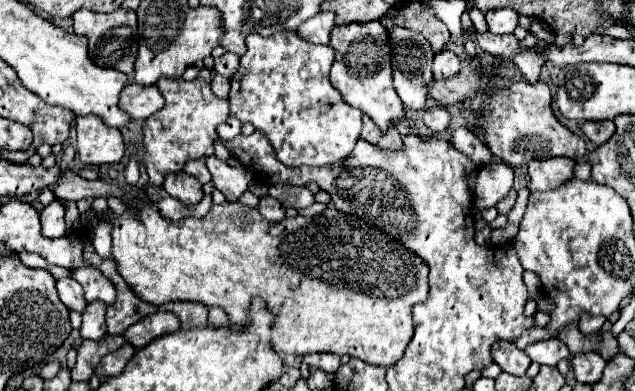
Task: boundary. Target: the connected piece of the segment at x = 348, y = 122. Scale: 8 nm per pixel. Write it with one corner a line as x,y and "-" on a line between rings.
295,30
275,32
267,38
253,32
245,36
245,42
247,52
241,56
239,70
231,76
231,116
235,116
243,124
253,124
257,132
265,134
275,150
277,160
289,168
299,168
303,164
325,166
347,158
359,140
363,128
363,114
357,108
349,106
329,82
329,70
335,60
333,48
311,44
303,40

